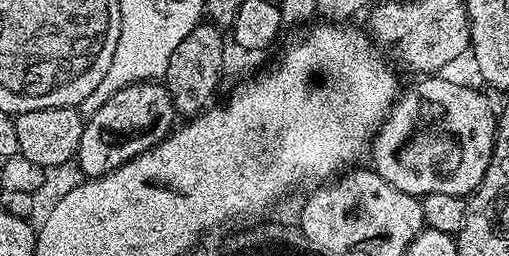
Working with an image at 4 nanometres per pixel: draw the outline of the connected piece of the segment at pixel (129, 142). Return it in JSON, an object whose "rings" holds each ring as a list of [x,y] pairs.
{"rings":[[[163,82],[135,83],[126,89],[118,89],[98,113],[87,116],[82,141],[78,141],[75,166],[80,166],[81,176],[89,179],[110,173],[162,142],[173,130],[177,119],[172,94]]]}

